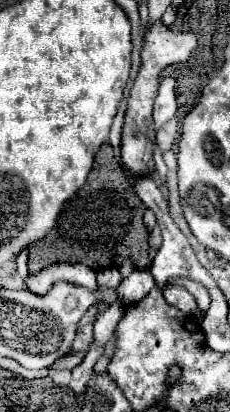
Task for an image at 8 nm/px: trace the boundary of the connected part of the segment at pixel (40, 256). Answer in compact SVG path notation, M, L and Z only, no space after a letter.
M108 143L102 145L94 159L94 171L90 171L86 185L64 205L56 227L42 241L30 247L28 269L38 273L52 263L82 263L92 269L122 267L124 261L132 261L134 267L146 267L148 261L148 229L142 221L144 205L132 191L126 175L118 169Z

